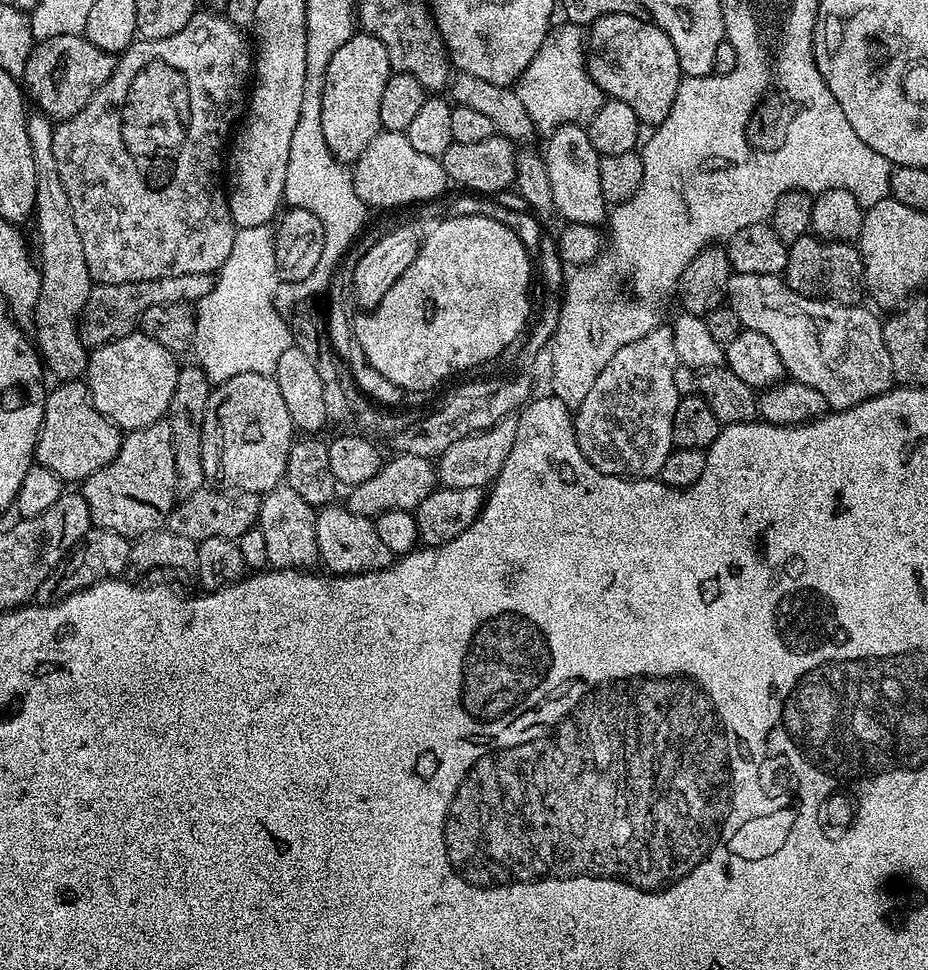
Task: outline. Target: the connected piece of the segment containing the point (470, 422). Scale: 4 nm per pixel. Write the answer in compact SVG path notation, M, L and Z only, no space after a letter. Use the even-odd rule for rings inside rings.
M476 380L473 384L464 384L441 408L433 410L429 416L424 416L415 423L409 422L400 432L396 432L390 438L392 452L402 456L417 456L435 461L454 442L462 442L462 438L473 436L475 432L485 432L488 428L493 428L502 418L519 413L520 409L528 403L533 395L532 384L528 380Z

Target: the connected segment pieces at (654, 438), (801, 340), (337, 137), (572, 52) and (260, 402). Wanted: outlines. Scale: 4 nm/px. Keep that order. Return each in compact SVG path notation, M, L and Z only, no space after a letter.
M659 326L645 337L622 346L595 379L580 408L575 409L574 427L578 446L603 476L659 477L666 458L674 450L672 427L681 394L678 386L674 386L674 370L678 361L675 355L670 354L671 342L671 327Z
M741 272L729 278L726 300L738 314L744 328L766 334L766 338L774 342L774 350L778 350L778 358L782 358L785 373L791 379L801 380L806 386L814 386L814 390L826 398L829 409L853 408L894 387L890 350L884 341L884 325L871 307L815 300L790 290L788 283L780 276Z
M353 34L350 42L341 46L338 54L330 58L322 90L322 134L326 134L326 146L330 146L341 162L355 162L364 153L366 146L370 146L370 142L380 135L382 129L378 118L378 102L382 102L382 90L386 90L386 82L392 73L386 46L382 46L378 38L367 34Z
M553 23L542 46L538 46L538 54L530 58L530 66L526 66L516 81L514 90L526 114L530 114L530 122L534 122L537 133L551 134L563 124L587 126L606 97L588 73L585 29L578 24Z
M234 374L234 378L215 385L206 402L206 414L200 424L200 433L205 481L224 490L263 494L277 488L284 480L286 458L294 443L294 429L290 410L286 410L286 402L282 398L282 390L278 390L275 375Z

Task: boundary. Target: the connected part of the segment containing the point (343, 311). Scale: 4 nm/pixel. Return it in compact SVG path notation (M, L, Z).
M353 247L344 257L340 267L336 269L335 276L332 277L332 283L326 293L327 299L329 298L328 304L326 303L328 337L341 365L346 369L347 375L351 376L352 383L359 390L361 396L368 397L373 404L385 410L392 410L397 407L395 404L400 404L406 399L406 393L397 384L390 382L390 378L385 378L378 370L374 370L374 366L370 366L366 354L362 354L362 346L358 346L356 330L350 316L348 320L348 300L350 304L352 296L352 267L360 261L363 253L363 247Z

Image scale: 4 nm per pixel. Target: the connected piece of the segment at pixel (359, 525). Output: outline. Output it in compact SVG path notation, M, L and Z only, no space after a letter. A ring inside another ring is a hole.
M325 506L316 514L316 533L320 564L333 576L357 576L363 572L377 572L392 565L392 551L378 539L375 523L367 516L359 516L347 506Z

